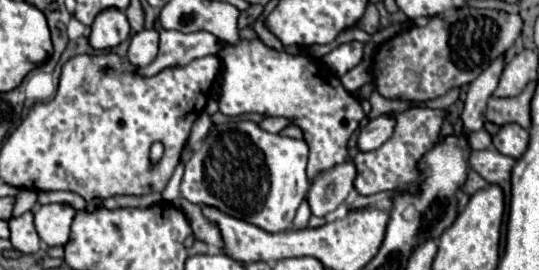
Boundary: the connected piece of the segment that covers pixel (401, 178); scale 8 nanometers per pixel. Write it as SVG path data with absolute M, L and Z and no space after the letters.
M408 108L404 112L392 112L390 116L396 120L394 134L390 136L390 140L386 140L380 148L372 152L360 152L354 156L354 166L356 166L354 190L362 196L372 196L384 190L394 190L394 188L418 182L422 178L422 172L418 170L420 158L428 150L432 150L440 140L444 110Z

